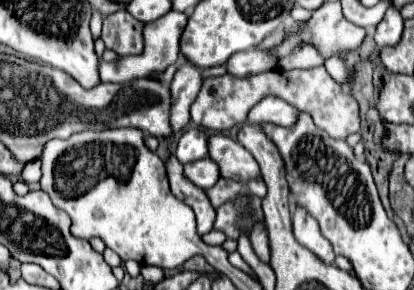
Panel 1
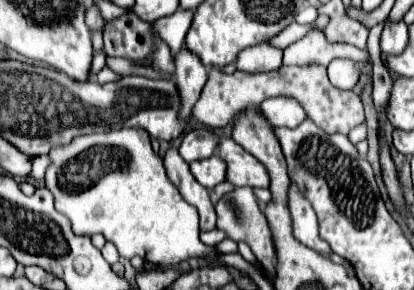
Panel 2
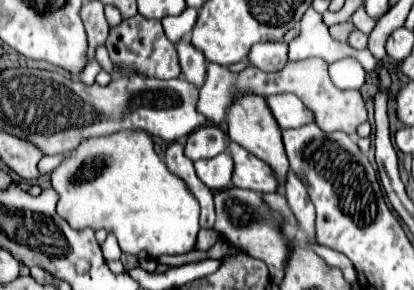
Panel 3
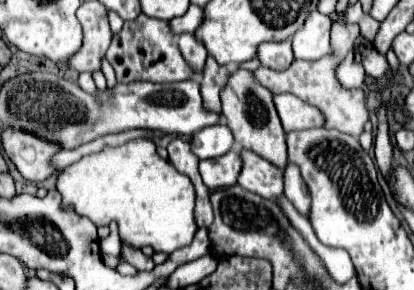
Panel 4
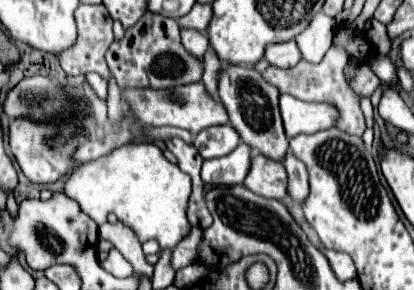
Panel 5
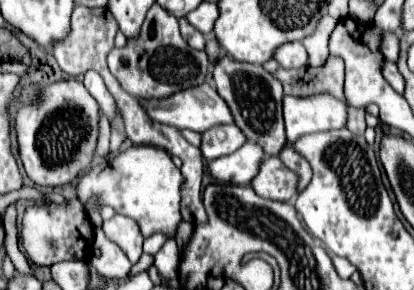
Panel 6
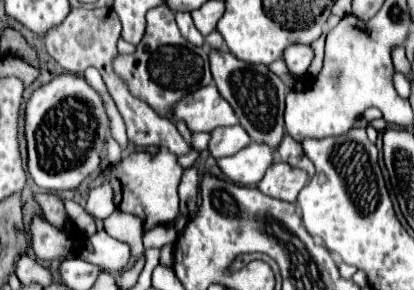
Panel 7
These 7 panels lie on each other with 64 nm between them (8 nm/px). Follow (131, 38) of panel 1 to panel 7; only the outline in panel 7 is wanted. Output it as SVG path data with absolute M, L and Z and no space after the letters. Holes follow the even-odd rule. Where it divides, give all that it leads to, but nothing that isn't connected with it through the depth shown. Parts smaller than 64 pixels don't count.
M156 6L146 14L146 32L142 42L136 46L136 52L118 54L112 60L112 68L136 98L150 104L158 114L170 112L182 96L212 82L208 50L198 48L180 36L174 14L166 6Z

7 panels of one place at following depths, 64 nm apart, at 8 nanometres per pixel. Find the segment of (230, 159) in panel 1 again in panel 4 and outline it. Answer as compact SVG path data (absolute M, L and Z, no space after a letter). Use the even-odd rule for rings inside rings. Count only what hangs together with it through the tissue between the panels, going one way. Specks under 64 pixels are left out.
M240 150L242 170L238 176L238 184L262 198L276 198L284 192L284 174L268 160L260 158L250 150Z

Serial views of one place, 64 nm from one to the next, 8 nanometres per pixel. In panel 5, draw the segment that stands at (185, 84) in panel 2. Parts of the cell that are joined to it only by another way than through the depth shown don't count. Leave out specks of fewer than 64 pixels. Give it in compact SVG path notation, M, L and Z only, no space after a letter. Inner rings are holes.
M182 30L182 44L184 48L196 56L198 60L202 60L204 52L208 50L208 40L202 32L196 32L196 30Z

